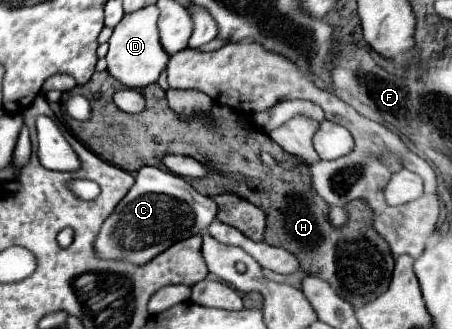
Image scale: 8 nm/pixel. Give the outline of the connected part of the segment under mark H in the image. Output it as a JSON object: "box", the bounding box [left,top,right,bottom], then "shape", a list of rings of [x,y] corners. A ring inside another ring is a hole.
{"box":[60,72,394,306],"shape":[[[94,72],[88,84],[76,86],[72,90],[90,100],[92,116],[86,122],[78,122],[68,116],[64,106],[70,98],[70,92],[62,94],[60,104],[64,120],[68,122],[72,134],[94,154],[126,172],[136,172],[142,166],[164,168],[162,158],[166,154],[192,154],[208,168],[208,174],[204,178],[190,182],[196,190],[208,196],[216,196],[216,192],[244,196],[244,192],[248,190],[248,202],[252,202],[266,214],[264,242],[270,246],[282,246],[292,252],[306,274],[314,274],[326,280],[334,288],[334,292],[348,300],[352,306],[362,306],[388,290],[394,270],[394,256],[388,244],[382,242],[378,232],[374,232],[374,228],[370,226],[370,208],[364,206],[364,202],[352,202],[350,222],[344,228],[336,228],[328,220],[328,204],[322,198],[318,202],[318,194],[310,186],[306,164],[292,162],[292,170],[286,170],[282,166],[264,166],[260,162],[260,152],[268,152],[276,160],[286,160],[288,154],[262,130],[242,128],[238,124],[236,112],[228,106],[214,106],[216,128],[212,130],[210,122],[202,118],[196,118],[192,122],[180,120],[168,108],[166,92],[158,84],[142,90],[146,98],[146,110],[142,114],[126,114],[118,110],[116,104],[112,104],[112,96],[116,90],[122,90],[122,84],[118,84],[108,72]],[[240,178],[248,178],[248,186],[242,184]]]}

